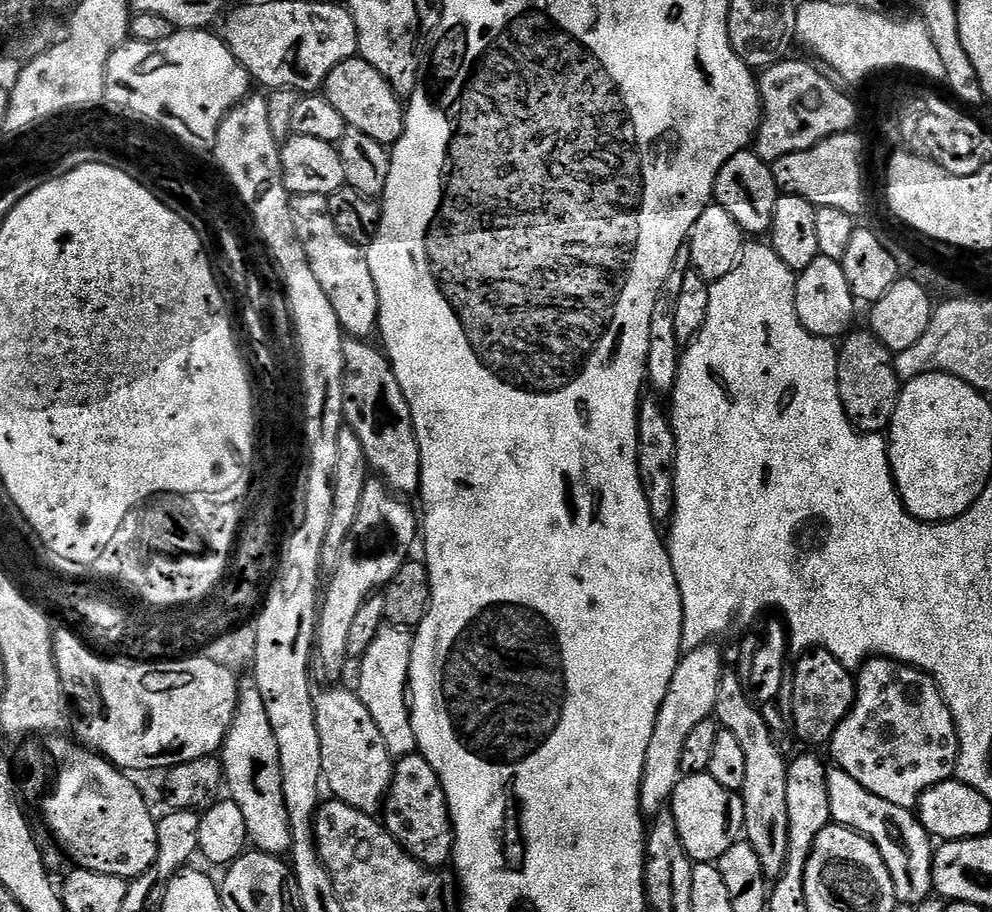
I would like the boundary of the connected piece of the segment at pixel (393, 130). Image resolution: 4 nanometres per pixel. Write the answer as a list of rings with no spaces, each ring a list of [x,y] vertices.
[[[359,58],[342,62],[342,66],[334,69],[324,83],[322,95],[328,99],[330,106],[334,106],[334,110],[338,110],[338,114],[342,114],[342,118],[346,118],[349,129],[370,134],[374,142],[385,146],[397,144],[402,138],[406,123],[405,105],[386,78],[370,66],[370,62]]]

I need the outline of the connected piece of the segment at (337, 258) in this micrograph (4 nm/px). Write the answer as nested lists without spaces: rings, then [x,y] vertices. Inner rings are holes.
[[[293,195],[292,217],[298,238],[306,250],[310,270],[314,270],[314,276],[318,282],[322,282],[322,290],[326,290],[330,304],[334,306],[334,314],[338,314],[345,333],[352,338],[371,337],[371,332],[375,333],[378,328],[380,299],[374,286],[374,274],[370,274],[365,249],[347,240],[338,230],[327,196]]]

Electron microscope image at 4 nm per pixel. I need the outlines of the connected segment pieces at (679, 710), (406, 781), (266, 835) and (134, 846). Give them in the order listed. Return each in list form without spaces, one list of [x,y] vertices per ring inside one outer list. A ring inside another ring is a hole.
[[[709,642],[698,650],[684,652],[680,657],[680,665],[674,670],[674,678],[670,678],[666,698],[654,722],[650,746],[646,749],[646,766],[640,783],[640,811],[645,817],[654,818],[665,811],[681,778],[682,750],[686,737],[694,731],[698,722],[709,719],[716,711],[720,680],[726,675],[724,660],[716,646]]]
[[[401,756],[395,761],[392,785],[384,799],[382,823],[392,837],[427,868],[443,869],[447,865],[444,863],[453,859],[454,833],[448,799],[434,766],[430,766],[424,756]]]
[[[255,683],[240,685],[240,701],[236,704],[232,728],[224,740],[222,759],[226,788],[229,793],[232,791],[230,799],[246,818],[251,847],[271,856],[287,857],[292,850],[292,826],[284,797],[278,738],[270,724],[270,714],[266,714],[266,702],[262,702]]]
[[[56,734],[51,738],[32,738],[25,743],[28,745],[24,748],[23,791],[26,796],[28,791],[32,800],[48,792],[48,796],[40,800],[44,820],[60,843],[59,851],[67,859],[69,856],[73,865],[98,874],[114,874],[131,882],[150,870],[156,861],[157,817],[152,816],[139,786],[127,771],[117,768],[95,751],[79,743],[71,744],[64,738]],[[48,772],[56,776],[49,788]]]

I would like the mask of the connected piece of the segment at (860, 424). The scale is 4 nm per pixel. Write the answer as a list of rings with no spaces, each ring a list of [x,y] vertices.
[[[856,330],[843,337],[838,355],[838,394],[848,421],[861,434],[883,433],[892,424],[902,387],[900,375],[896,373],[894,354],[871,331]]]

